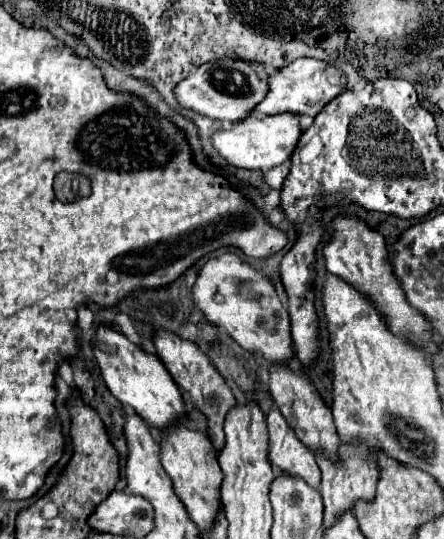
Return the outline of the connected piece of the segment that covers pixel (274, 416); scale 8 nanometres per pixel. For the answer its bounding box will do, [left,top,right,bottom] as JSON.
[266,406,320,488]

